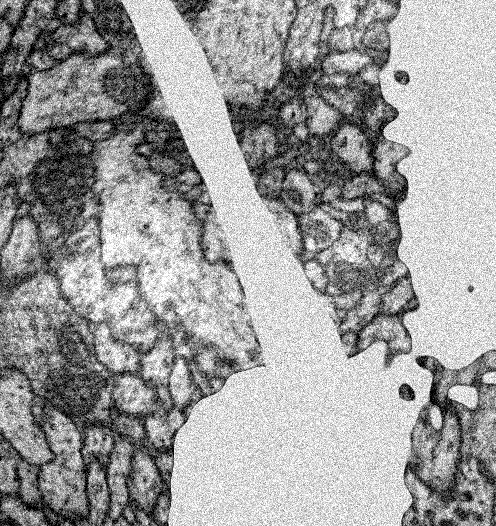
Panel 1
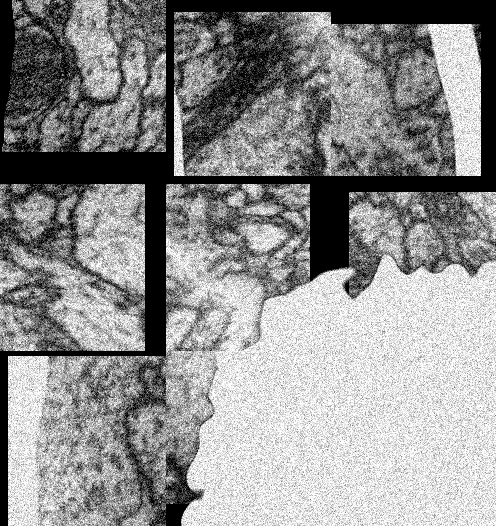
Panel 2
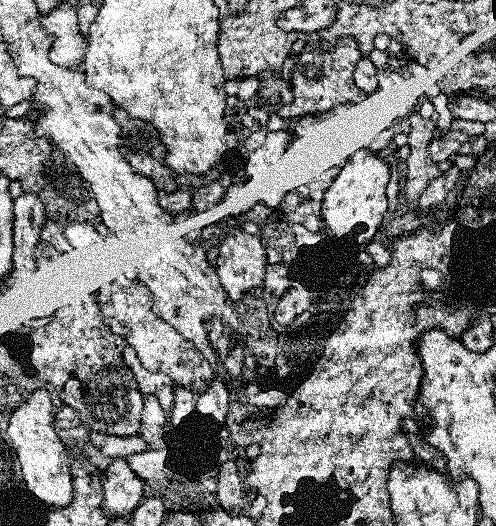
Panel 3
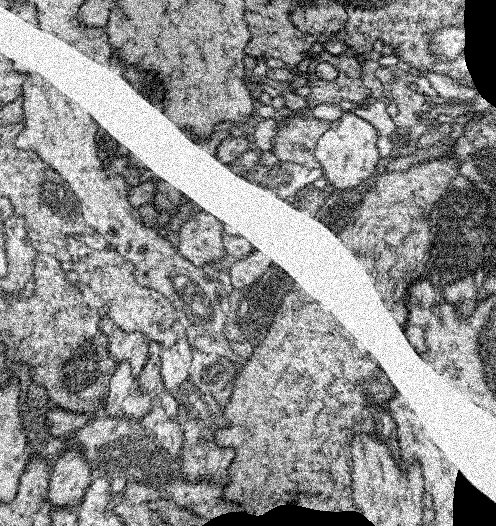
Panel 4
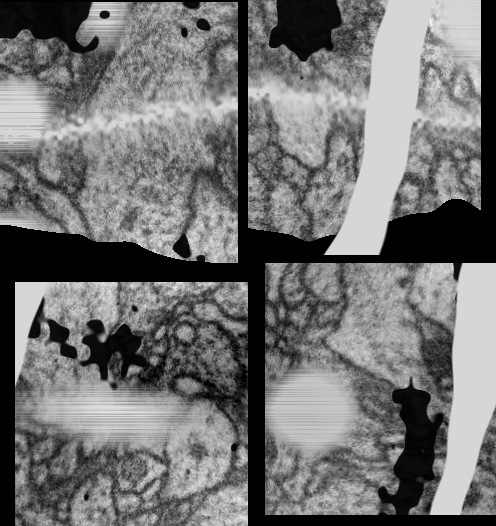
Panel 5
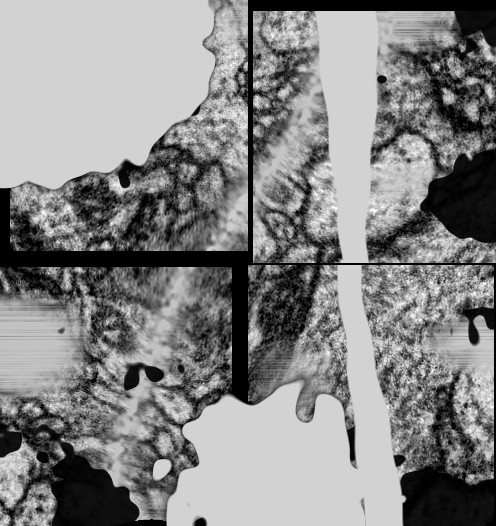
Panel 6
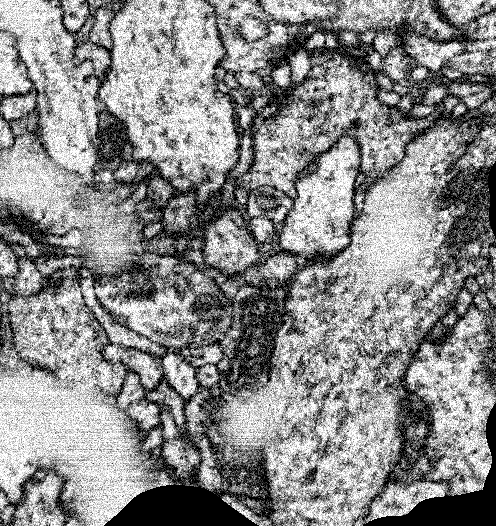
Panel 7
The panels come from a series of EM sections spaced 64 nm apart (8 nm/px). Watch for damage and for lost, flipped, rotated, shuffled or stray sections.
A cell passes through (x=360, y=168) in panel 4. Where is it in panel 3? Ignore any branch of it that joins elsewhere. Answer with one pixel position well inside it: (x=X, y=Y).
(x=354, y=206)

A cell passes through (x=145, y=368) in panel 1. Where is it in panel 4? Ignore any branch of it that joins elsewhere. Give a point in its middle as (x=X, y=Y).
(x=151, y=379)

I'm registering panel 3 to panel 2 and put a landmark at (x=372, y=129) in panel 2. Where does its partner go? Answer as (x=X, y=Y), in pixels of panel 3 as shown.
(x=197, y=299)

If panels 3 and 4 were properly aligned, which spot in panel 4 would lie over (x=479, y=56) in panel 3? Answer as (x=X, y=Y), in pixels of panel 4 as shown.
(x=457, y=46)

